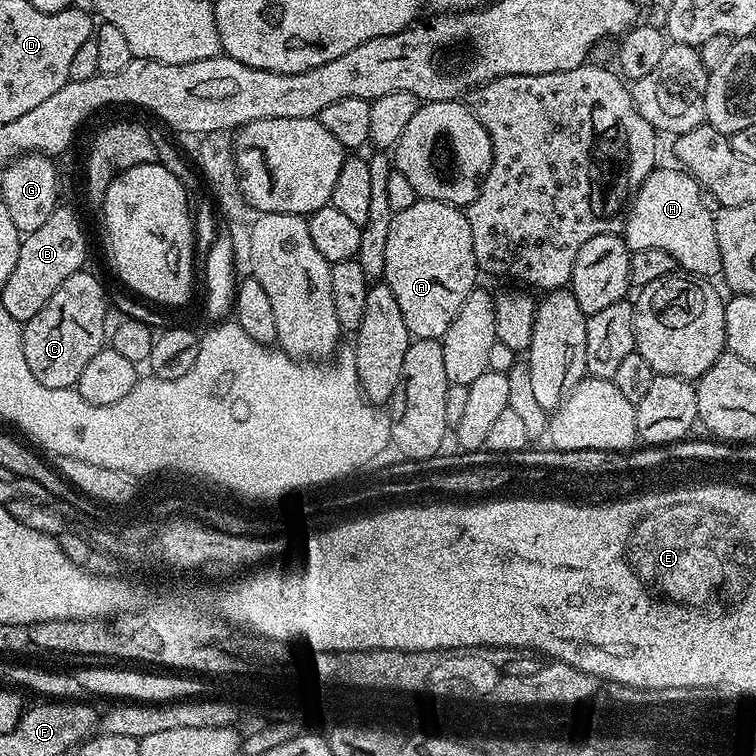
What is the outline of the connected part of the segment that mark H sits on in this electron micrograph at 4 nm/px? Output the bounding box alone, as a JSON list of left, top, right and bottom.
[622,167,722,278]

